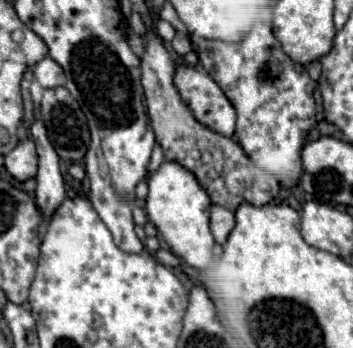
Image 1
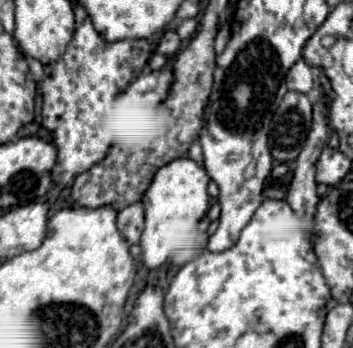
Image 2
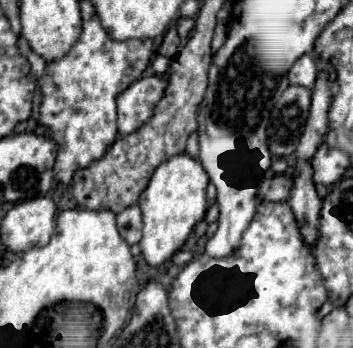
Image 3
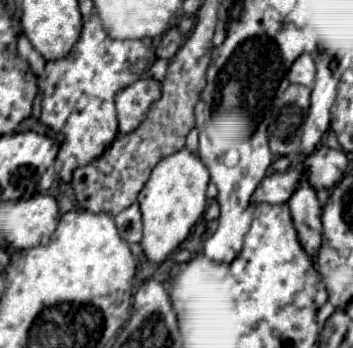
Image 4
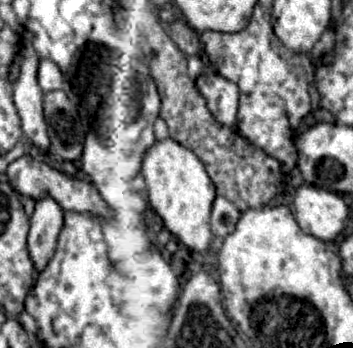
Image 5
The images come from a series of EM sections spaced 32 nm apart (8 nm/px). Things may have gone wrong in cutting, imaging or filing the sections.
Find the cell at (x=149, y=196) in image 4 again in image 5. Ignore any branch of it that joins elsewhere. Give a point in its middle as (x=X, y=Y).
(x=179, y=191)

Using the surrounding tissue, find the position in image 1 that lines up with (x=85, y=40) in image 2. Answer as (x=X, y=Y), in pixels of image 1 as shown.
(x=260, y=39)

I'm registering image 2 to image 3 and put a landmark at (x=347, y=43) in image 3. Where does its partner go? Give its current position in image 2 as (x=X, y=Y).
(x=338, y=48)

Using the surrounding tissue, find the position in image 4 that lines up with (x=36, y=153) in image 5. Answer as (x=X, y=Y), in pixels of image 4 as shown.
(x=316, y=146)

